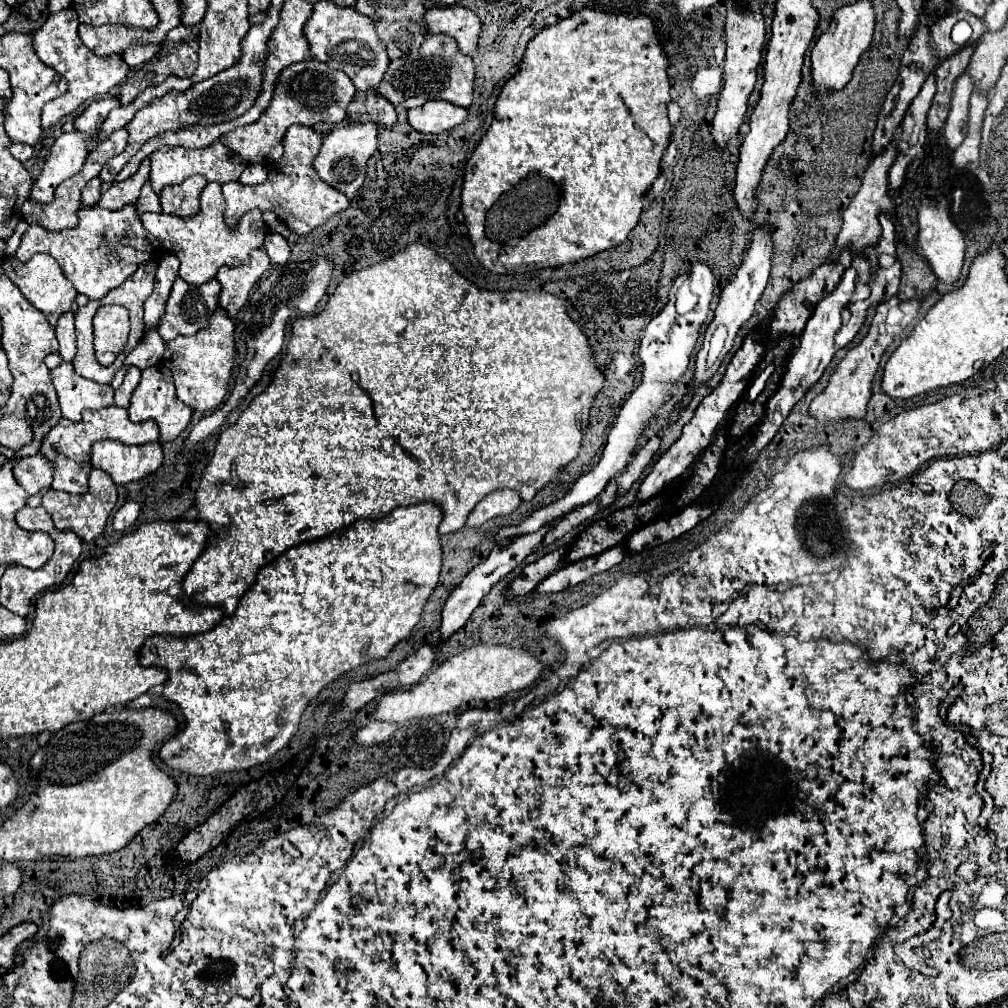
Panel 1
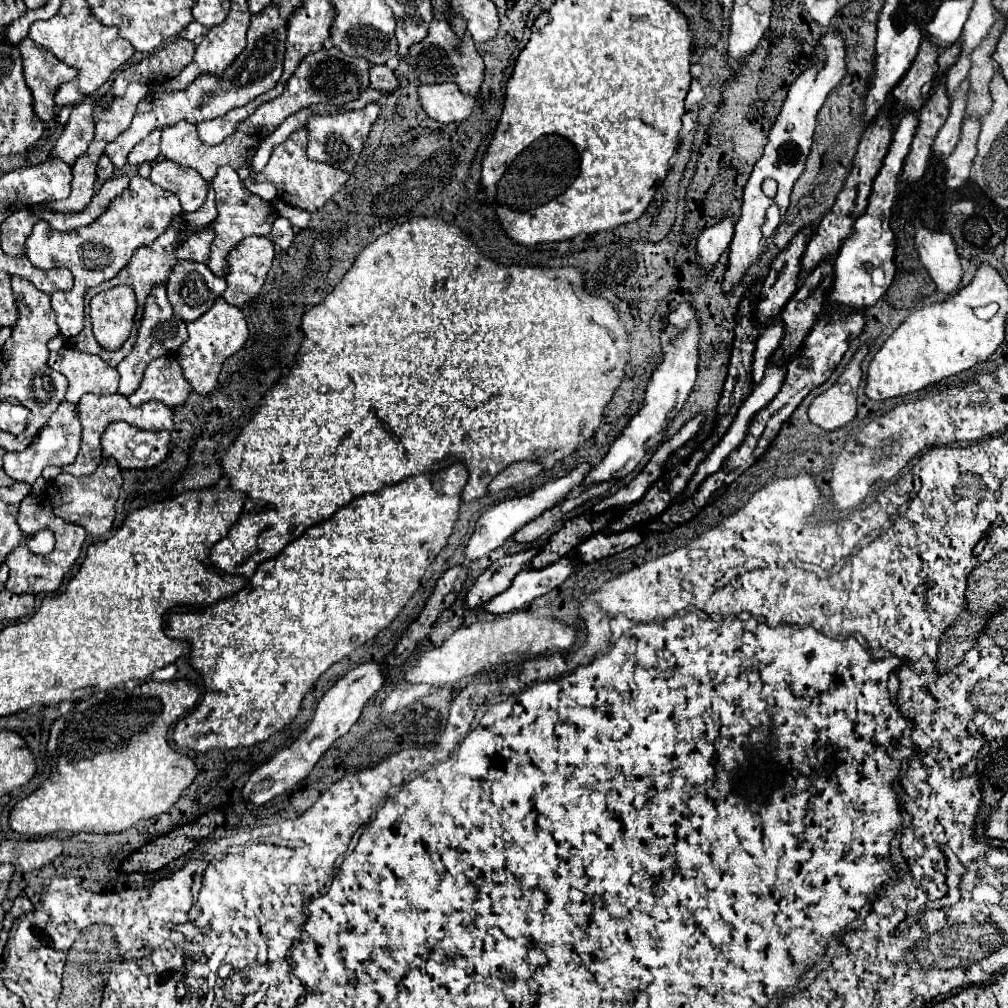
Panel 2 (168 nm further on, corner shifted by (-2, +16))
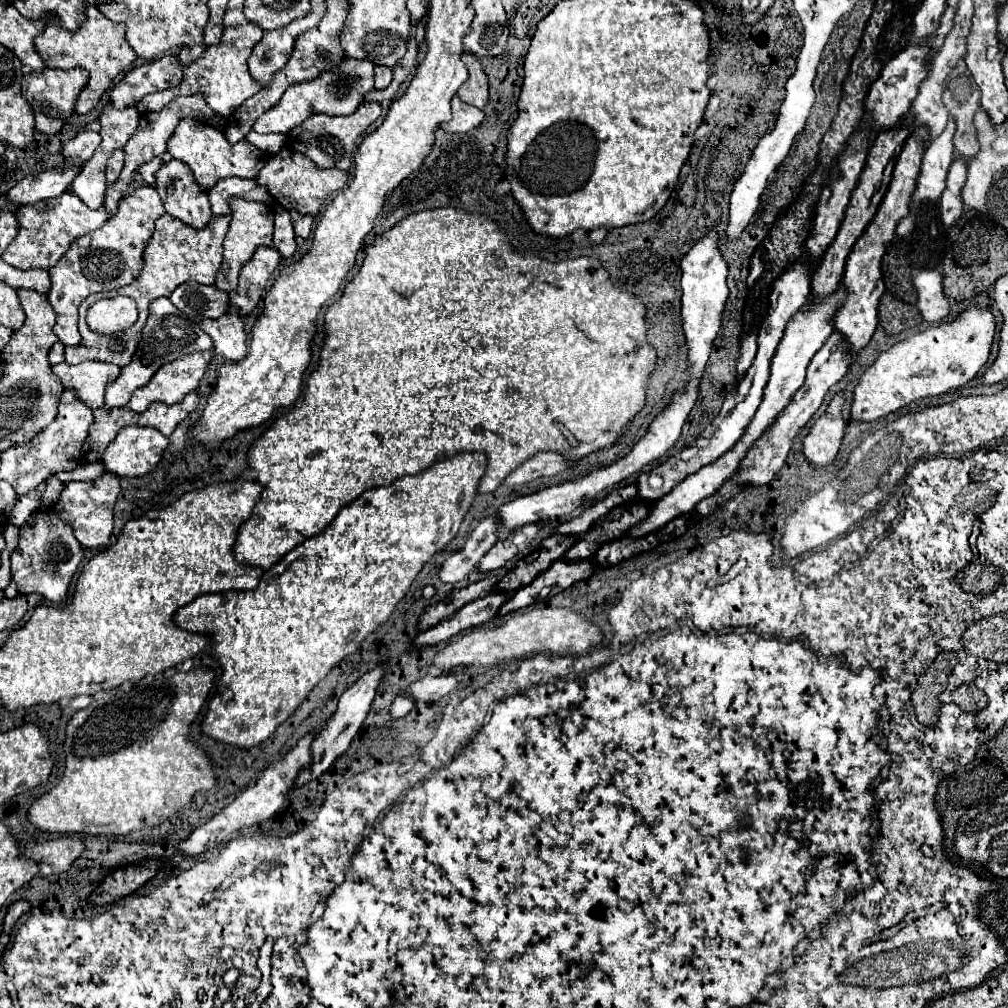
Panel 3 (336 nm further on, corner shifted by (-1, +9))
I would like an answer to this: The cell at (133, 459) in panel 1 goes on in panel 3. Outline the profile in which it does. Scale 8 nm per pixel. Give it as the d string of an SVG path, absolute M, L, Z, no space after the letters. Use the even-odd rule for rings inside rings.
M126 427L108 445L102 461L120 477L140 477L152 471L168 445L168 437L152 427Z

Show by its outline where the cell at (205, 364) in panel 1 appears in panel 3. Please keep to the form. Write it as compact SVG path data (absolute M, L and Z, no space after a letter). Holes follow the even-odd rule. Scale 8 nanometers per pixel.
M230 307L230 311L218 319L204 319L200 327L212 337L214 351L230 361L242 361L248 353L246 331L242 317Z

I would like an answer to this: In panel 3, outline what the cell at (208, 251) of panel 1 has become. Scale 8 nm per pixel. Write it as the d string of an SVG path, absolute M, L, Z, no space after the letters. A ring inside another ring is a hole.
M240 197L230 199L230 205L232 205L232 221L230 221L230 229L224 239L224 261L218 271L218 279L216 279L216 287L226 293L230 293L238 287L240 269L252 259L254 251L260 245L268 245L268 247L272 245L272 233L274 233L274 211L270 205L246 201Z

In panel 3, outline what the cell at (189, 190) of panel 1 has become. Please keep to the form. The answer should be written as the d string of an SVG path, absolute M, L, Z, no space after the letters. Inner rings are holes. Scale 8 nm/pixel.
M176 159L164 163L156 173L156 181L156 191L164 201L166 213L194 229L206 227L212 219L208 193L198 187L186 163Z

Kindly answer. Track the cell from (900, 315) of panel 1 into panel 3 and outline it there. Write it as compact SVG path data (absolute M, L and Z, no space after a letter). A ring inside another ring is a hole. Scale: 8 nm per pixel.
M834 395L826 413L814 423L810 433L804 437L804 457L814 467L828 467L840 449L844 435L844 421L840 415L844 397Z

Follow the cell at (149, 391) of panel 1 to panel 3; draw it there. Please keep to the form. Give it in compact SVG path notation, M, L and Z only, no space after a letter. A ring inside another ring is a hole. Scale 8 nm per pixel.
M212 349L194 351L172 363L162 365L144 387L134 391L128 409L142 413L154 401L162 401L166 405L182 401L190 391L198 387L208 363L212 361L212 355Z

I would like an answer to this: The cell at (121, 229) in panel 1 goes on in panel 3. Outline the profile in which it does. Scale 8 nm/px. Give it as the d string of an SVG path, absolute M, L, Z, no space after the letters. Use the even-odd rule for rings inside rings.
M138 187L120 201L118 213L112 215L100 229L72 241L66 255L50 269L52 287L48 301L58 313L54 333L64 345L78 345L82 341L78 333L78 307L90 295L98 291L112 291L116 287L130 285L144 265L144 249L152 237L154 221L162 217L164 203L154 187Z

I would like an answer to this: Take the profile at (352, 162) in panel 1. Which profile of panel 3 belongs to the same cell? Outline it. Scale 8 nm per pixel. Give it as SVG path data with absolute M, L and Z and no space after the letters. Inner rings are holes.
M366 101L352 115L344 115L344 117L332 117L332 115L318 113L318 115L308 117L298 127L294 127L288 133L288 141L294 143L294 147L300 153L304 153L306 157L310 157L318 167L322 167L322 169L336 167L336 169L348 171L352 165L354 147L356 147L360 135L380 117L380 113L382 111L380 111L380 105L376 101Z

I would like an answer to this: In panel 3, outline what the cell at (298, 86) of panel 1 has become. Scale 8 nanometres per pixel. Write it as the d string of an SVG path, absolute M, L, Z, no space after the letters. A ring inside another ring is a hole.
M346 57L342 61L342 65L336 67L334 71L322 73L320 77L316 77L312 81L298 83L298 85L286 89L282 99L254 123L254 131L288 133L292 127L300 125L304 119L308 119L310 115L316 115L316 113L330 113L330 115L354 113L360 107L360 103L364 101L364 95L372 89L374 89L374 63L370 63L368 59Z

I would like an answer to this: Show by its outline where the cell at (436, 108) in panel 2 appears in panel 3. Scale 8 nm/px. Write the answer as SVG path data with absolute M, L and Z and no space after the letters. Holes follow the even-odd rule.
M458 95L452 99L452 119L442 123L442 129L448 133L468 133L476 129L484 119L484 111L472 105L466 105Z

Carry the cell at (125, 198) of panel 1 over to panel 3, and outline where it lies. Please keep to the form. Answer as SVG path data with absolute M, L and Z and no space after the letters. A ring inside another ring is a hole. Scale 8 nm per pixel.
M64 191L62 195L40 201L28 207L22 207L18 211L18 221L20 221L20 233L18 237L10 243L10 247L4 251L2 259L18 269L50 269L58 263L58 259L68 251L70 243L98 227L102 227L108 219L108 213L104 207L100 209L90 209L86 207L74 193Z

